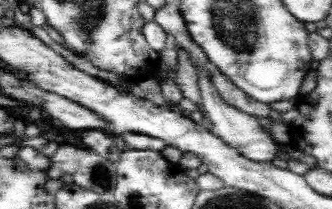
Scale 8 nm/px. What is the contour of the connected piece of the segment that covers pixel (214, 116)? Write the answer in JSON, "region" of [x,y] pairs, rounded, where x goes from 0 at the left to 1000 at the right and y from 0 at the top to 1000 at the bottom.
{"region":[[[599,325],[599,421],[605,421],[605,469],[611,469],[611,507],[605,526],[617,536],[617,565],[642,593],[642,651],[666,660],[684,699],[708,708],[732,756],[744,766],[762,766],[762,775],[822,775],[840,737],[840,689],[822,679],[810,622],[798,622],[774,565],[726,536],[726,526],[708,526],[702,507],[678,498],[672,469],[642,431],[642,402],[630,383],[630,354],[617,335]]]}

